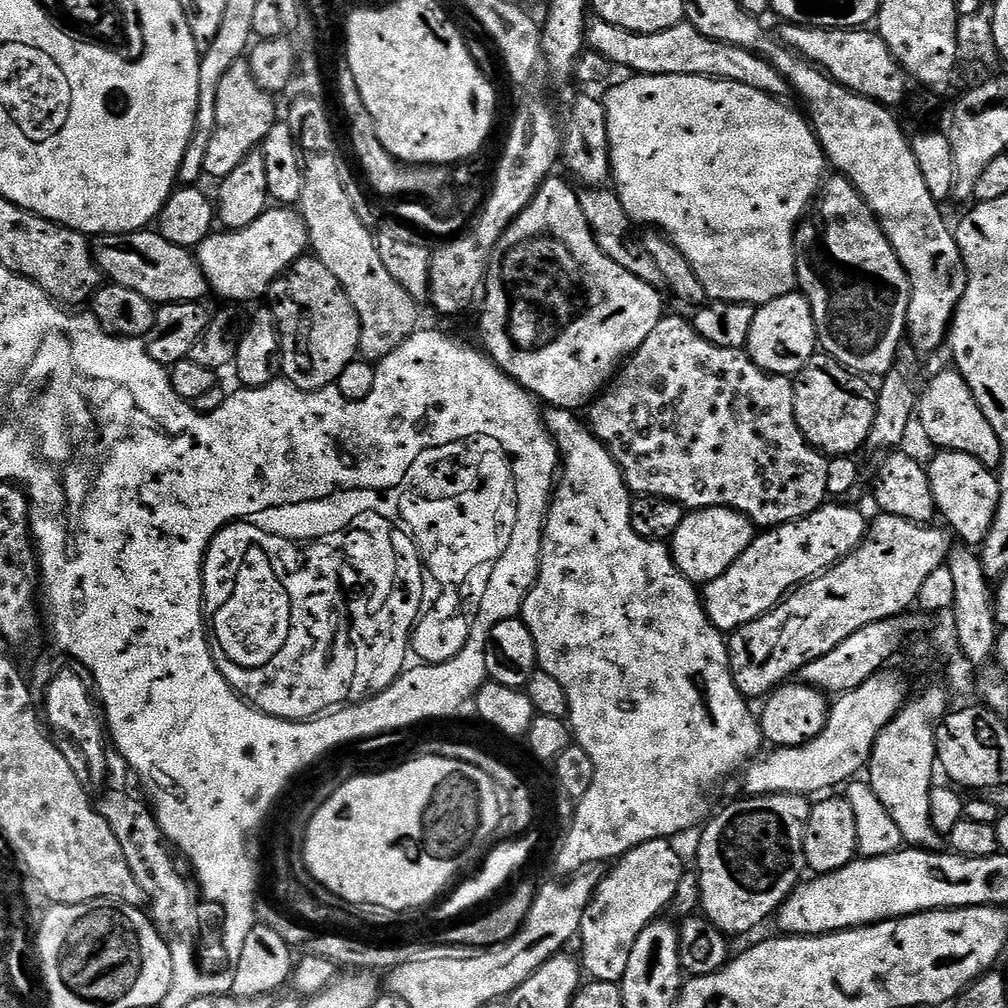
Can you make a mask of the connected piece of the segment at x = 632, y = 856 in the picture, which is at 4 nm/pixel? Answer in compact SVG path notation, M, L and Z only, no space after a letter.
M651 840L615 861L609 876L605 875L586 906L578 937L579 959L585 973L592 980L619 984L626 974L630 950L638 942L638 934L671 905L678 890L678 882L686 870L682 857L676 853L675 843L668 840Z

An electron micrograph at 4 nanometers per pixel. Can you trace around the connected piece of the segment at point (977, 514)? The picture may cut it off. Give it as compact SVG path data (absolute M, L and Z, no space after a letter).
M940 450L935 455L932 461L927 461L926 467L930 478L930 490L934 490L934 502L939 519L944 519L943 523L953 533L956 531L964 539L961 541L965 545L983 544L986 534L990 534L994 514L1000 505L1000 481L997 473L982 466L978 458L970 458L970 454Z

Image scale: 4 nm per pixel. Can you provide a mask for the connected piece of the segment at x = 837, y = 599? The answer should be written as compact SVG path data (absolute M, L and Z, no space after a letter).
M880 514L877 517L876 521L873 519L869 523L868 530L864 533L864 543L849 556L842 558L823 576L807 580L788 593L767 614L759 616L754 622L742 626L727 637L728 665L732 667L734 682L745 698L767 697L789 678L795 677L802 666L814 662L814 658L822 658L822 654L830 654L830 650L834 650L838 642L846 642L846 638L862 630L862 626L870 626L870 622L891 616L905 615L915 605L918 590L922 590L927 576L934 570L945 567L950 541L949 533L943 527L940 529L937 526L915 524L897 516Z

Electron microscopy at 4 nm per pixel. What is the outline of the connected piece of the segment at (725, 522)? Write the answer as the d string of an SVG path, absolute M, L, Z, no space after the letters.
M701 508L685 515L672 535L670 547L678 570L682 570L684 577L693 584L703 586L726 574L726 570L734 566L736 559L752 545L757 535L752 521L732 508Z

